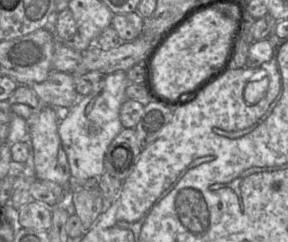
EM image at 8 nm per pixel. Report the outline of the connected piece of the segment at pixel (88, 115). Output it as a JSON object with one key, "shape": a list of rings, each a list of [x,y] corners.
{"shape":[[[125,71],[105,74],[98,87],[86,96],[80,96],[70,108],[64,120],[60,121],[58,133],[66,153],[71,178],[75,182],[85,182],[92,177],[100,177],[104,172],[104,156],[109,144],[123,129],[120,108],[126,98],[129,85]]]}

